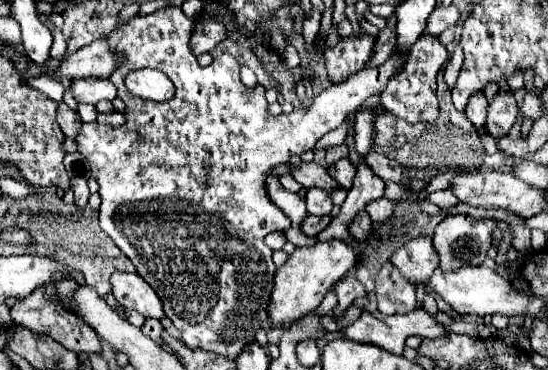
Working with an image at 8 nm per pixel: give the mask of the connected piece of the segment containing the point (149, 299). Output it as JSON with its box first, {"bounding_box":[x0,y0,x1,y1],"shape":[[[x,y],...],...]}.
{"bounding_box":[110,271,164,319],"shape":[[[116,271],[110,277],[110,285],[116,301],[124,309],[134,309],[144,317],[154,317],[154,319],[164,317],[158,295],[152,291],[152,287],[148,287],[148,283],[144,283],[144,279],[140,279],[140,275]]]}

